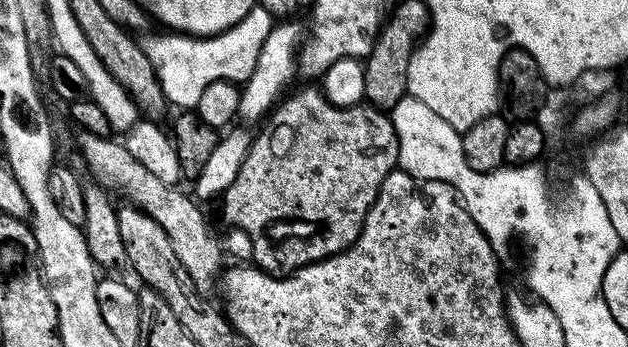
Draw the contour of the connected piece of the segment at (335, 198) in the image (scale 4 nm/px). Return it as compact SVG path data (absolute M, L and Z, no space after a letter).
M318 88L316 90L302 90L299 94L292 95L287 102L282 102L269 115L268 121L270 120L270 123L258 135L257 133L253 135L250 150L244 156L240 168L246 168L248 172L272 172L276 178L280 176L280 182L286 182L286 186L290 186L290 182L294 182L294 186L290 190L286 190L288 192L286 198L290 198L290 200L296 198L296 196L300 196L300 198L306 198L306 204L312 202L316 206L316 198L318 198L318 202L322 204L322 240L326 242L324 244L324 250L328 251L331 256L340 254L342 251L347 250L349 246L354 245L362 230L362 225L365 223L365 218L368 216L369 209L372 208L373 202L377 199L377 194L380 192L385 177L392 173L398 166L398 137L396 136L396 128L392 124L392 120L387 111L378 110L369 104L359 104L350 107L334 106L326 98L326 95L323 94L323 91Z

